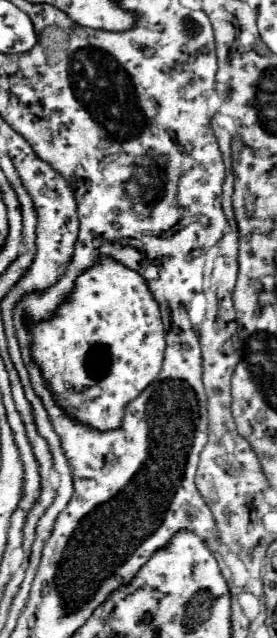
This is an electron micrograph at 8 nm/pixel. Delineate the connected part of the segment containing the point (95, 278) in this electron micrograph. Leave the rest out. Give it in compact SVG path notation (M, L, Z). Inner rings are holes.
M100 257L96 265L80 273L74 281L72 293L58 305L50 319L38 323L28 319L26 326L34 337L30 347L32 361L40 367L42 377L48 383L52 383L54 377L62 377L66 395L54 401L66 411L68 417L102 433L122 427L128 401L136 399L136 395L140 395L158 377L164 361L166 341L158 301L140 273L112 261L112 257Z

